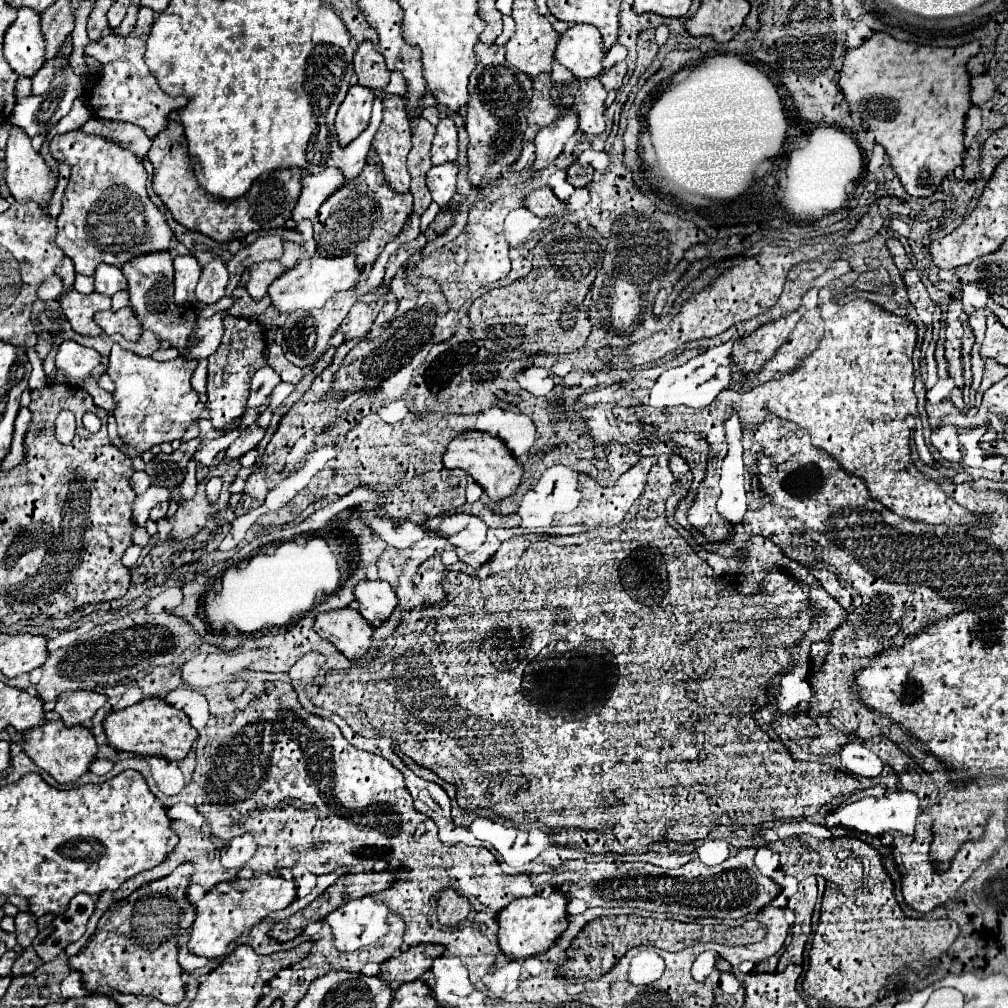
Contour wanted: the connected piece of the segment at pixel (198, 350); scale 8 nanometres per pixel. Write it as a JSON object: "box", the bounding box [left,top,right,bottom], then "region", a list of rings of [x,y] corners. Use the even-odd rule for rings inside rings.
{"box":[184,309,228,359],"region":[[[228,309],[226,311],[220,311],[220,313],[214,313],[212,317],[208,319],[202,319],[200,317],[200,323],[196,325],[196,347],[192,347],[192,351],[188,351],[188,355],[184,357],[192,357],[192,359],[206,359],[210,357],[220,341],[222,341],[222,335],[224,335],[224,317],[228,315]]]}

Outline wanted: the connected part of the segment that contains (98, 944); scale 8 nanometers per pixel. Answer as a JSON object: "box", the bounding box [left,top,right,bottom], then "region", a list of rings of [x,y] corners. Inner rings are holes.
{"box":[68,895,186,1005],"region":[[[132,895],[108,907],[108,911],[100,917],[90,943],[68,959],[70,967],[82,973],[82,983],[88,991],[94,991],[96,985],[108,985],[120,993],[152,995],[162,1003],[178,1005],[186,993],[186,985],[182,981],[184,971],[178,963],[178,951],[168,951],[168,945],[156,947],[156,951],[136,947],[136,943],[132,943],[132,927],[128,927],[128,915],[132,915]]]}

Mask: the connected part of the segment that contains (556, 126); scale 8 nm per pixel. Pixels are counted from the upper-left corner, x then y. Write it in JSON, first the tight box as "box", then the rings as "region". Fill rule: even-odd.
{"box":[532,109,578,173],"region":[[[576,109],[564,113],[552,125],[540,129],[534,139],[536,151],[534,151],[534,161],[532,161],[532,173],[538,173],[540,169],[548,167],[562,153],[564,143],[576,133],[576,129],[578,129]]]}

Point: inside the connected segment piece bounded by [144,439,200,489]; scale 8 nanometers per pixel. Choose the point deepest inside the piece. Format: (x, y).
(165, 469)

